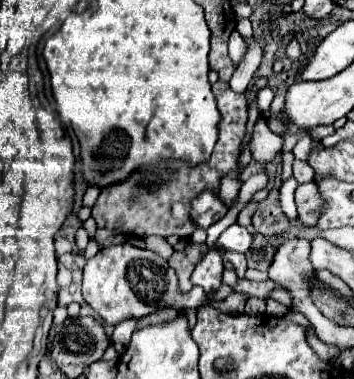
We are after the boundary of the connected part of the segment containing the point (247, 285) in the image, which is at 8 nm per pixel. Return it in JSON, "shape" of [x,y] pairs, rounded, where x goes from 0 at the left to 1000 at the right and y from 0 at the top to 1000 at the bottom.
{"shape":[[[681,739],[664,755],[664,770],[692,770],[703,781],[726,781],[726,786],[760,786],[760,776],[777,760],[799,760],[794,749],[771,744],[771,739],[749,739],[749,744],[715,744],[715,739]]]}

